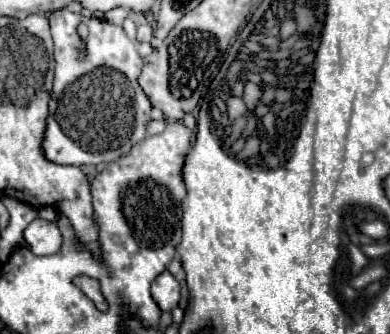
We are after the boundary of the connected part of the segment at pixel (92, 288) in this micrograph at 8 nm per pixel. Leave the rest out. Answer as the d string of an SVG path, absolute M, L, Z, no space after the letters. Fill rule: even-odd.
M77 276L75 280L73 280L73 284L85 294L85 296L89 296L91 300L93 300L93 304L95 304L95 308L99 310L99 312L105 312L109 306L107 306L107 302L105 302L105 298L103 298L103 294L99 292L99 282L97 280L91 280L91 278L87 278L87 276Z

